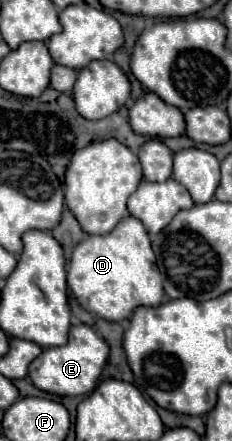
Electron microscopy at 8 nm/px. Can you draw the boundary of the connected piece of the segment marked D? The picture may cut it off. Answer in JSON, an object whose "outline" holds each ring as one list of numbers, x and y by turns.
{"outline":[[125,217,111,233,85,237,73,249,67,285,85,311,107,321,129,319,137,305,159,305,163,301,161,273,157,273,151,241,141,221]]}

